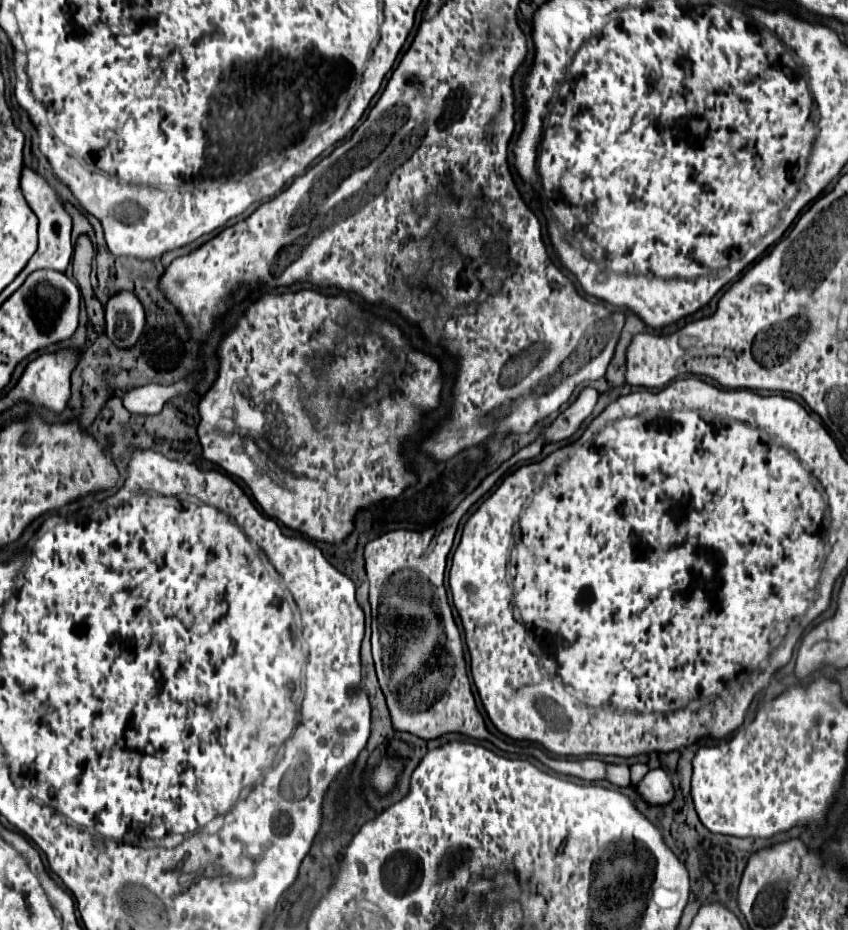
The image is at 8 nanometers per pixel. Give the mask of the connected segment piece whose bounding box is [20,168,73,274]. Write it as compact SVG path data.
M23 168L20 187L23 190L25 200L31 206L31 210L39 218L39 248L33 254L33 258L29 260L29 264L25 266L23 272L29 274L31 270L39 270L39 268L53 268L53 270L65 272L65 268L69 266L71 254L73 254L73 244L71 244L71 216L63 208L57 190L53 190L49 186L49 182L43 176L39 176L37 172L33 172L31 168Z

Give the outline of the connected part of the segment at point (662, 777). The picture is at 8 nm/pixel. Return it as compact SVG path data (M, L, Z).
M663 768L649 770L635 788L637 788L641 800L651 806L665 806L675 798L673 784Z

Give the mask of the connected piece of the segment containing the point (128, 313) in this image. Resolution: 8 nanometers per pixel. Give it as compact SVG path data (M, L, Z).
M129 290L113 294L105 304L105 322L107 336L113 340L115 346L133 346L145 326L145 312L137 294Z

